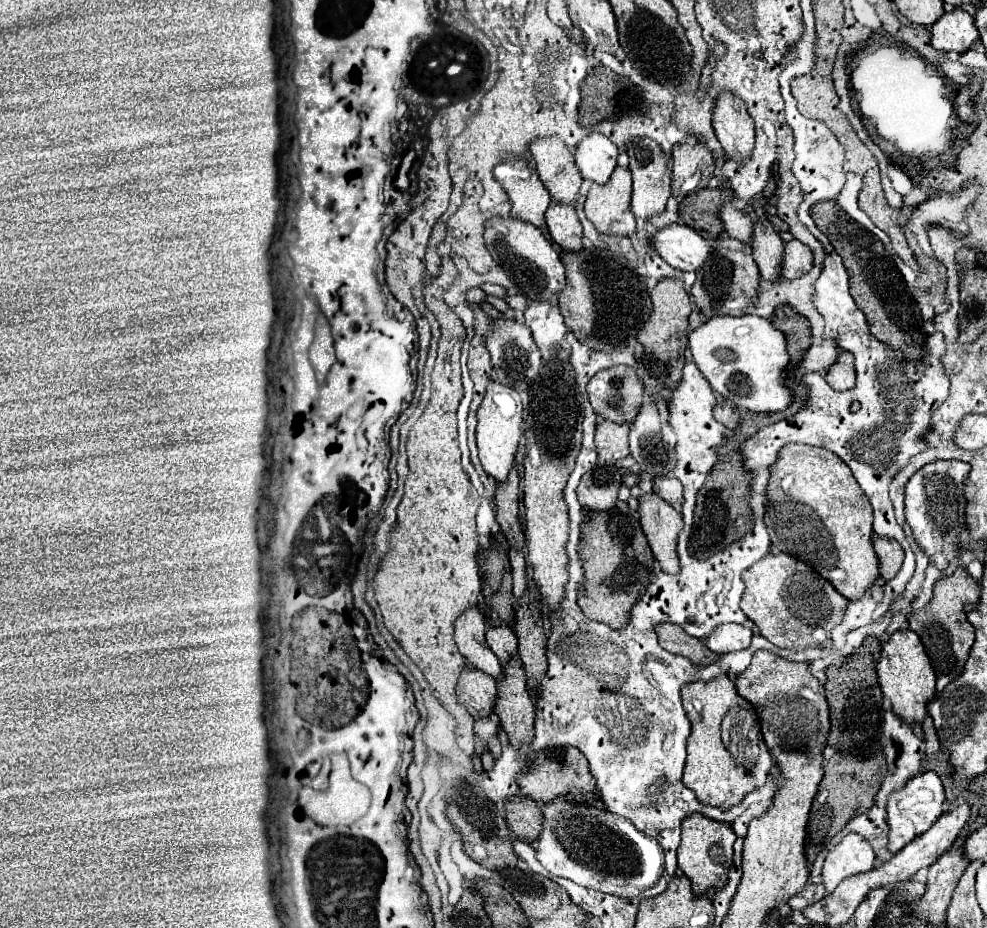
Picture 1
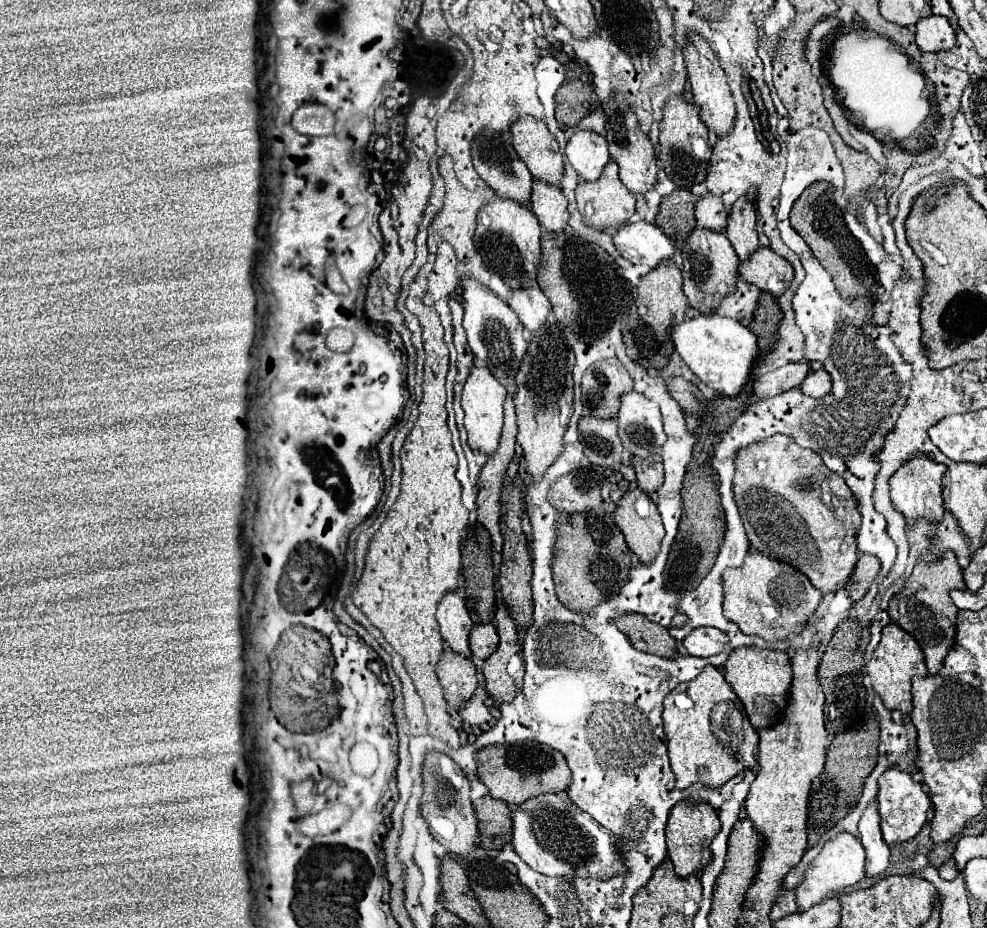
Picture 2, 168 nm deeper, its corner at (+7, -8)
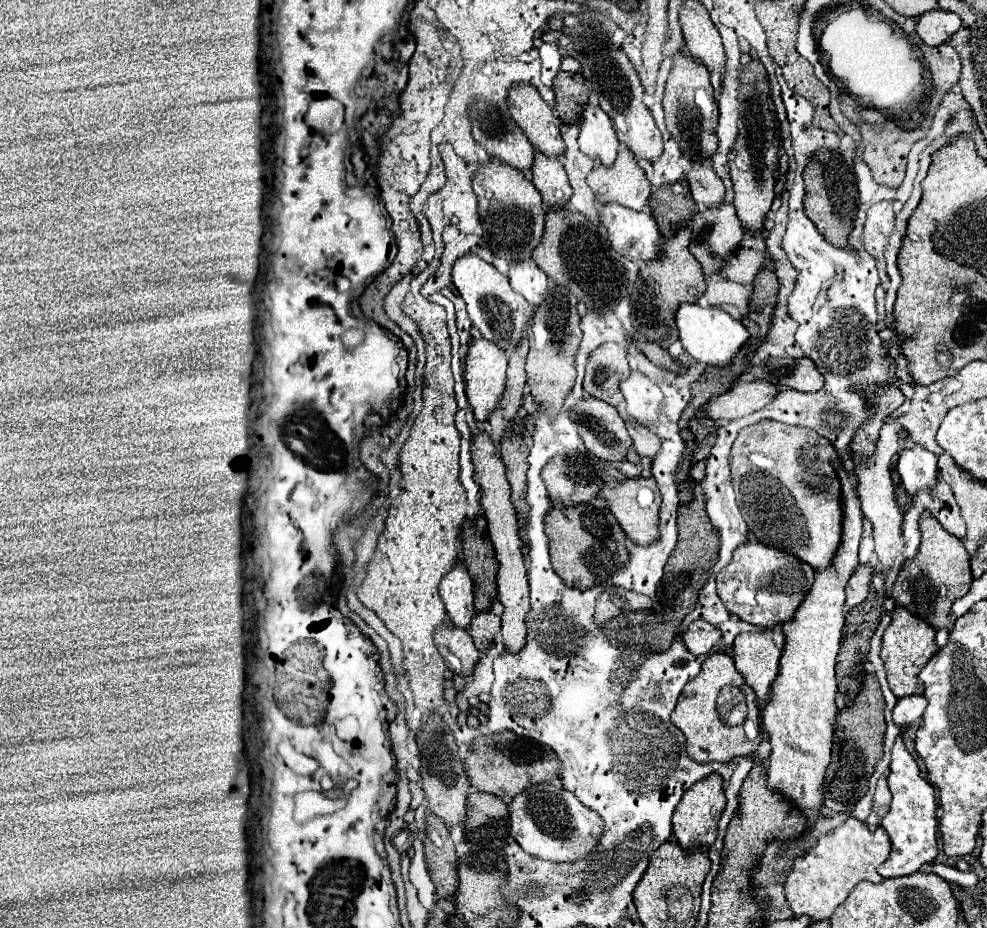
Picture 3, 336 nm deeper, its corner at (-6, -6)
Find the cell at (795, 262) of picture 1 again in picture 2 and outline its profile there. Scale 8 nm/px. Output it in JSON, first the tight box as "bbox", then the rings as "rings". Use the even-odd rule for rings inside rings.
{"bbox":[739,246,793,298],"rings":[[[761,246],[761,250],[755,250],[747,262],[739,264],[739,276],[777,298],[789,288],[793,266],[785,262],[785,258],[773,254],[773,250]]]}

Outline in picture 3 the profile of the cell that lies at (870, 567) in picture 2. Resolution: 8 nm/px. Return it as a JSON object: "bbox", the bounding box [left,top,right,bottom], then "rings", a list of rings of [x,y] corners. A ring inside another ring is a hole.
{"bbox":[846,564,874,608],"rings":[[[860,564],[856,568],[856,572],[852,574],[852,578],[848,580],[848,586],[846,586],[846,606],[852,608],[866,600],[870,582],[872,582],[872,574],[874,574],[874,568],[870,564]]]}

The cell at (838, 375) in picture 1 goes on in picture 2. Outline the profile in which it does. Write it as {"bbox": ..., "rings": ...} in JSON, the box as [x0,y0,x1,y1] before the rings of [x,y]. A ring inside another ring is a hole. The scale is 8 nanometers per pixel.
{"bbox":[799,362,831,398],"rings":[[[809,362],[809,366],[811,366],[811,374],[807,374],[807,378],[801,382],[799,390],[811,398],[823,398],[825,394],[831,392],[831,378],[823,370],[823,364]]]}

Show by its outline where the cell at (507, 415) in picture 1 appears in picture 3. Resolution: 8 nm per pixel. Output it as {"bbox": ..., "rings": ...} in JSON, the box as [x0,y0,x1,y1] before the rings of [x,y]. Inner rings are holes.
{"bbox":[466,338,508,424],"rings":[[[472,338],[468,356],[466,356],[466,396],[470,406],[474,408],[476,420],[480,424],[488,422],[490,416],[496,412],[498,404],[500,404],[500,396],[506,390],[506,366],[508,366],[508,358],[504,354],[504,350],[500,350],[496,344],[484,340],[484,338]]]}

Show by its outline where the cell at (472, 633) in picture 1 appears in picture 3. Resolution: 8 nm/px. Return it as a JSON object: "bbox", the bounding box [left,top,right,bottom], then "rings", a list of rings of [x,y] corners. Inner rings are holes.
{"bbox":[440,560,476,630],"rings":[[[460,560],[452,568],[452,572],[448,572],[448,576],[444,576],[444,580],[440,582],[440,596],[444,600],[450,622],[458,628],[468,630],[470,620],[476,614],[474,592],[472,592],[472,580],[466,572],[466,566]]]}

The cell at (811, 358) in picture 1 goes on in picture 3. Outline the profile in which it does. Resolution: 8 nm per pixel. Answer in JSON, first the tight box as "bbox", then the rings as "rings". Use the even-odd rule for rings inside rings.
{"bbox":[704,380,778,422],"rings":[[[768,380],[736,382],[726,394],[704,404],[708,418],[728,422],[764,408],[778,394],[778,384]]]}

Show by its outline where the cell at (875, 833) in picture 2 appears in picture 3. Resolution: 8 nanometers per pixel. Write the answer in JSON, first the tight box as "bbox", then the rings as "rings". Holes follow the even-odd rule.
{"bbox":[874,778,892,820],"rings":[[[880,778],[878,780],[878,788],[876,788],[876,794],[874,794],[874,816],[880,820],[884,818],[888,812],[890,812],[890,802],[892,802],[892,794],[888,790],[888,784],[886,784],[886,778]]]}

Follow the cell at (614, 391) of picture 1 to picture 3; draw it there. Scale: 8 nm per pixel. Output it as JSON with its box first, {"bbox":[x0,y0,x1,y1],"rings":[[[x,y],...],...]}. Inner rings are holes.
{"bbox":[584,344,630,406],"rings":[[[604,344],[590,354],[586,366],[584,388],[590,396],[608,402],[610,406],[620,406],[624,402],[620,382],[630,374],[626,348],[618,344]]]}

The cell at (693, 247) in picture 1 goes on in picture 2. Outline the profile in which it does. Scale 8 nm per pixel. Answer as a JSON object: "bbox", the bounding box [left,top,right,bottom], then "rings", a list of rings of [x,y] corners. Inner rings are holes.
{"bbox":[613,220,677,268],"rings":[[[643,220],[619,226],[613,234],[613,244],[625,260],[649,268],[655,268],[661,260],[671,260],[677,254],[673,242],[663,234],[663,230]]]}

